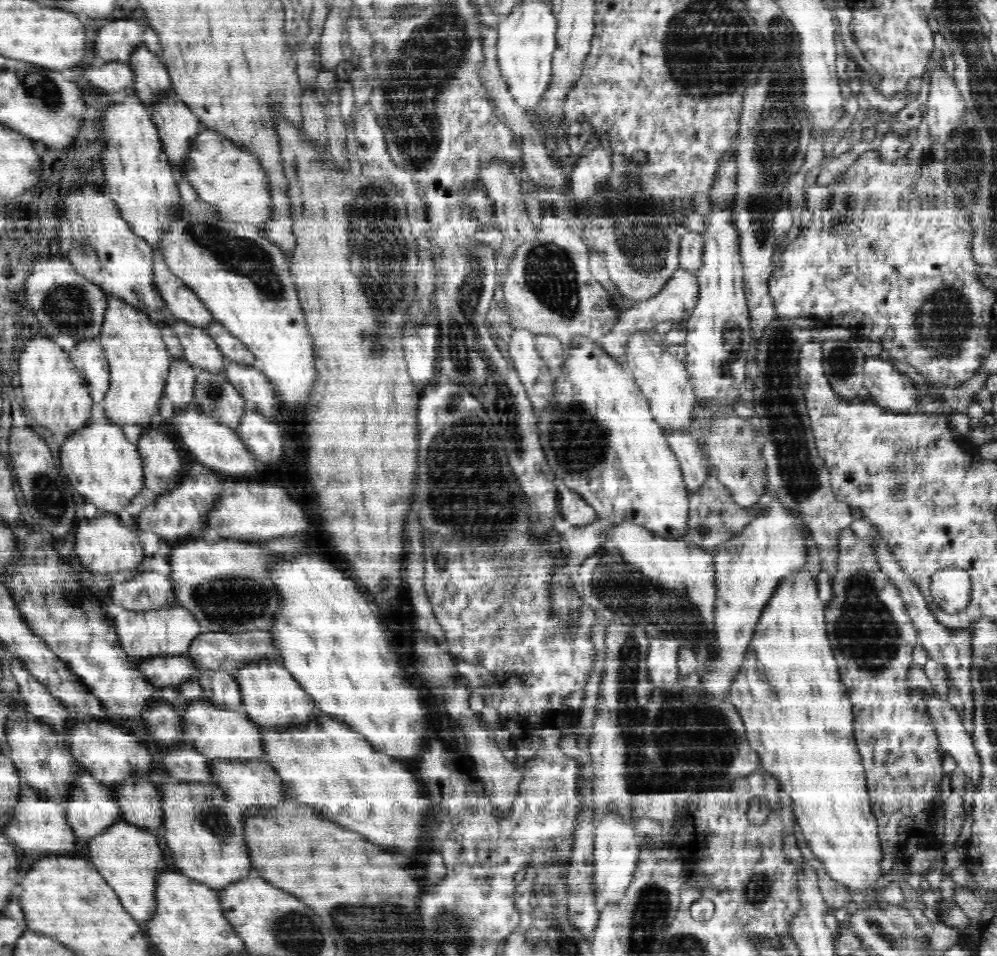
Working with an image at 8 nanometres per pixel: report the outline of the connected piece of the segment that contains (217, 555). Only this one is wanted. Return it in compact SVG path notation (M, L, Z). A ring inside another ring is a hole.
M192 539L172 544L169 553L170 578L177 604L189 610L199 622L201 632L242 634L250 630L269 630L279 610L278 587L268 580L268 566L274 554L244 541Z

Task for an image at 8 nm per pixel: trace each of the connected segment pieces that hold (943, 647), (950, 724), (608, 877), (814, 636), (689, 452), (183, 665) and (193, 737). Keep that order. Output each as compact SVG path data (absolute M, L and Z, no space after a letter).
M881 539L880 545L873 545L874 554L878 557L880 569L889 576L894 586L898 587L900 595L906 603L908 614L918 630L918 642L928 650L928 656L942 664L946 670L946 678L948 678L948 686L956 686L960 690L960 696L966 698L966 718L972 714L972 690L970 690L970 666L972 666L972 648L970 648L970 631L969 629L950 629L944 630L944 626L940 626L940 622L936 622L934 613L930 612L926 599L918 586L914 586L910 577L904 572L902 566L894 558L892 551L887 547L887 544Z
M926 694L926 702L936 726L941 750L944 755L950 754L955 759L958 768L972 781L976 790L981 784L981 764L972 735L964 732L960 716L950 704L938 700L936 696L930 698L930 694Z
M610 808L608 814L604 814L597 821L594 841L594 872L593 885L595 888L596 907L598 912L604 910L609 904L620 903L624 898L624 892L628 888L632 874L636 870L638 856L640 856L641 837L637 835L632 826L620 818L615 808Z
M807 566L799 573L784 577L760 615L728 698L743 719L747 739L758 753L762 769L777 780L782 794L791 799L802 836L825 871L852 892L874 898L878 892L868 886L882 876L882 843L878 840L879 826L871 811L866 772L855 741L853 706L827 637L825 610Z
M665 429L665 434L680 463L684 484L689 492L693 493L709 477L697 438L694 433L690 434L685 430Z
M182 654L178 656L158 656L156 662L140 662L132 660L133 666L142 674L146 674L151 683L157 688L164 686L177 686L186 682L190 674L194 674L191 655Z
M194 699L183 711L181 729L184 744L192 746L210 760L252 761L266 756L263 749L262 730L252 722L242 709L225 709L206 701Z

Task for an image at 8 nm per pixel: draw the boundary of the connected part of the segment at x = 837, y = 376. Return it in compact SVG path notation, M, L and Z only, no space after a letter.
M826 340L821 342L821 347L824 374L832 389L844 401L855 401L863 387L863 365L867 357L846 340Z

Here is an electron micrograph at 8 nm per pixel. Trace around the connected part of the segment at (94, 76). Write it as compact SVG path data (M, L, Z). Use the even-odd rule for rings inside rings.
M127 61L110 62L98 68L90 68L84 72L84 78L90 86L98 89L99 93L111 96L117 94L126 86L133 84L133 72Z

